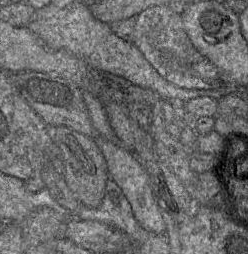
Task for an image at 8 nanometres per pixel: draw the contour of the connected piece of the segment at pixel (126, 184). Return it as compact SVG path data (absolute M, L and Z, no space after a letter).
M95 137L96 143L106 161L109 178L122 190L128 200L138 224L154 234L165 234L166 224L152 192L152 180L136 155L122 148L119 143L112 143L102 137Z

